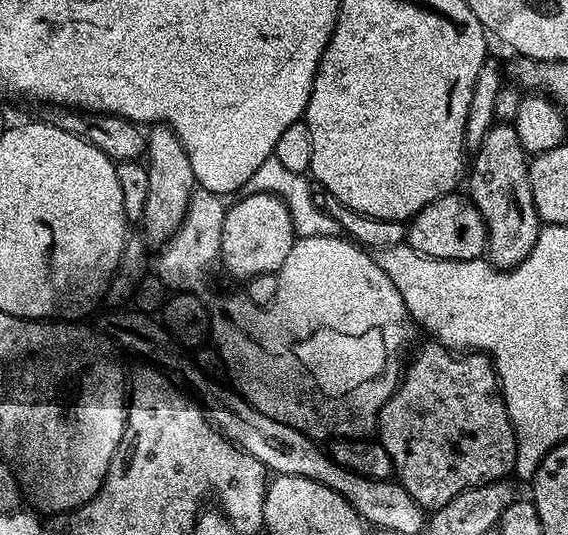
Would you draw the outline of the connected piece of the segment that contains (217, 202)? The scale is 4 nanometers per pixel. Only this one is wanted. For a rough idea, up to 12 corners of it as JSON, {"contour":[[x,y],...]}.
{"contour":[[194,192],[155,273],[193,291],[218,264],[226,202]]}

